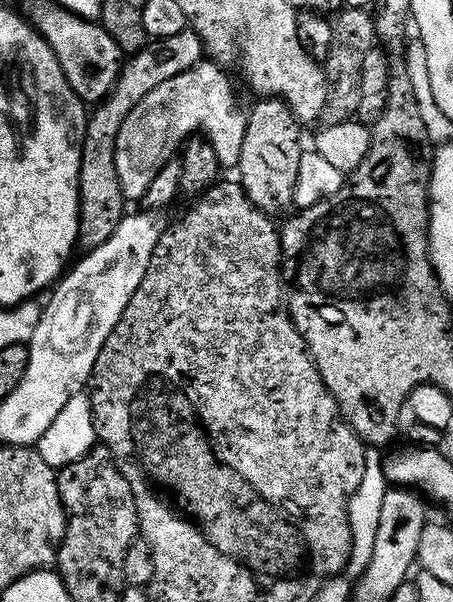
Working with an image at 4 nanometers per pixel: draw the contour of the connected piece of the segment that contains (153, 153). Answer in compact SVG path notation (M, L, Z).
M201 59L200 63L190 66L190 70L182 70L182 74L174 74L174 78L166 78L166 82L162 82L158 86L154 86L154 90L150 90L150 94L146 94L146 98L142 98L142 102L138 102L138 106L134 106L134 110L130 110L130 114L126 114L126 122L122 122L122 130L118 130L118 138L114 142L114 170L118 170L118 182L122 186L122 194L125 201L136 202L143 201L146 194L146 186L150 186L150 182L154 182L154 174L158 174L158 170L162 170L162 166L166 166L166 162L173 159L181 151L182 145L189 136L203 134L207 136L208 141L214 146L214 154L218 156L218 162L225 169L235 169L239 162L239 154L241 153L243 132L246 130L248 117L245 109L236 108L236 100L232 97L232 84L228 81L228 76L224 72L225 69L219 63L213 62L211 59Z

